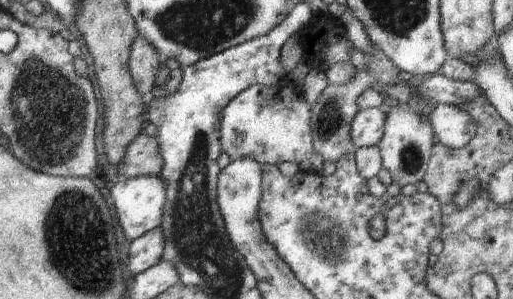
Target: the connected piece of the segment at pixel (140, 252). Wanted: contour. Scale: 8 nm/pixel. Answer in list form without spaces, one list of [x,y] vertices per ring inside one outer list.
[[[156,228],[132,242],[132,247],[129,247],[131,277],[145,272],[162,261],[166,240],[163,229]]]

